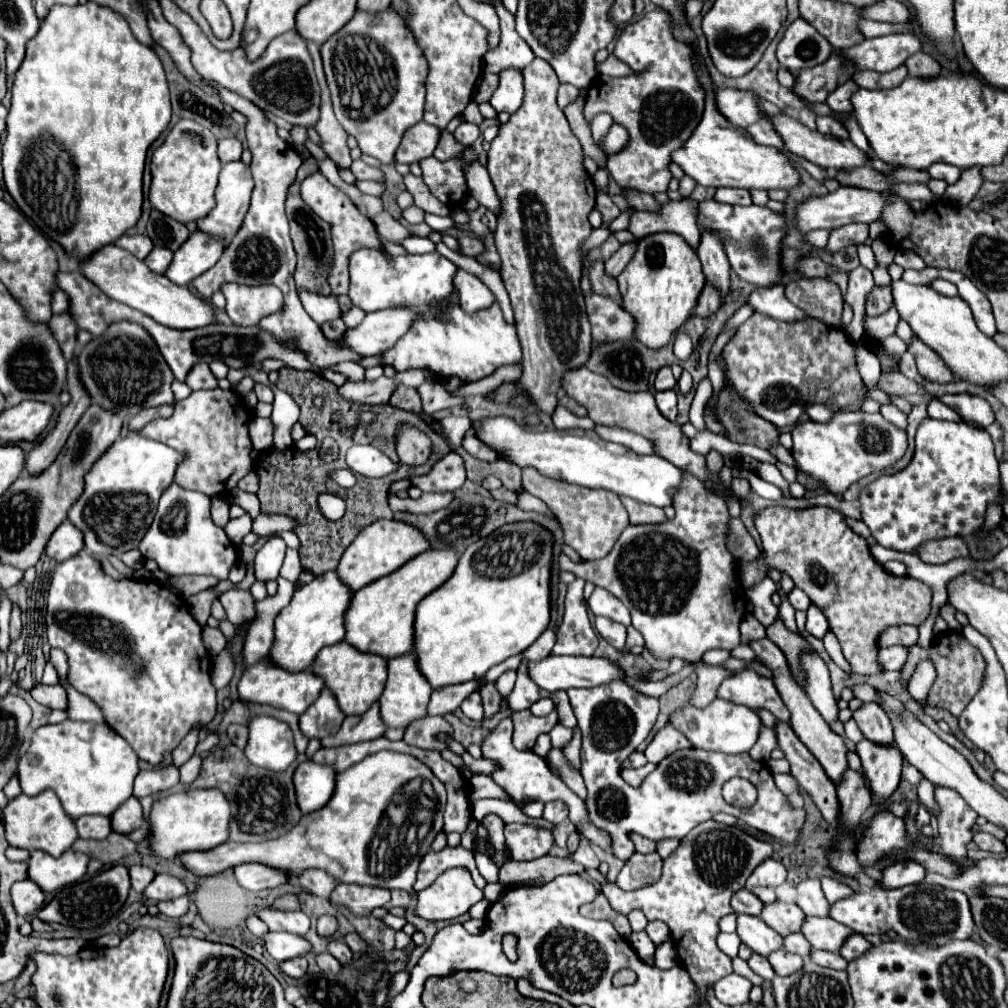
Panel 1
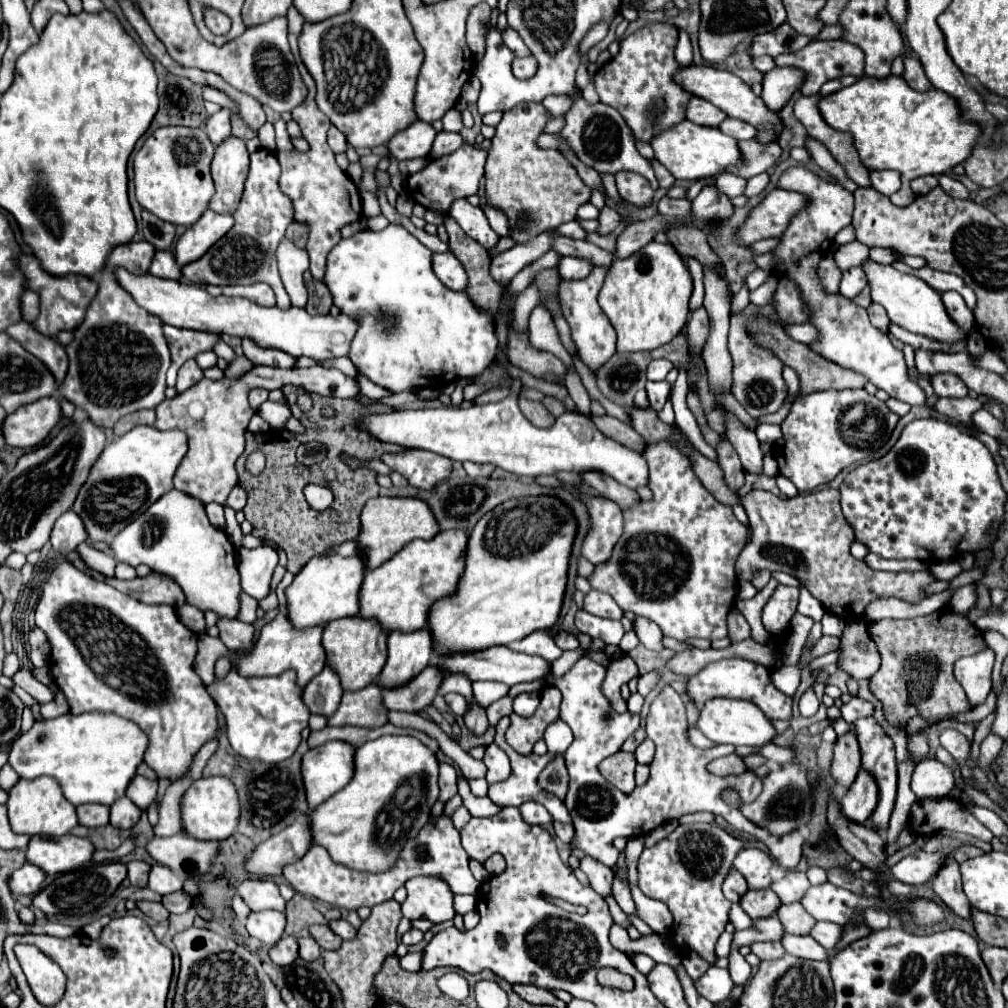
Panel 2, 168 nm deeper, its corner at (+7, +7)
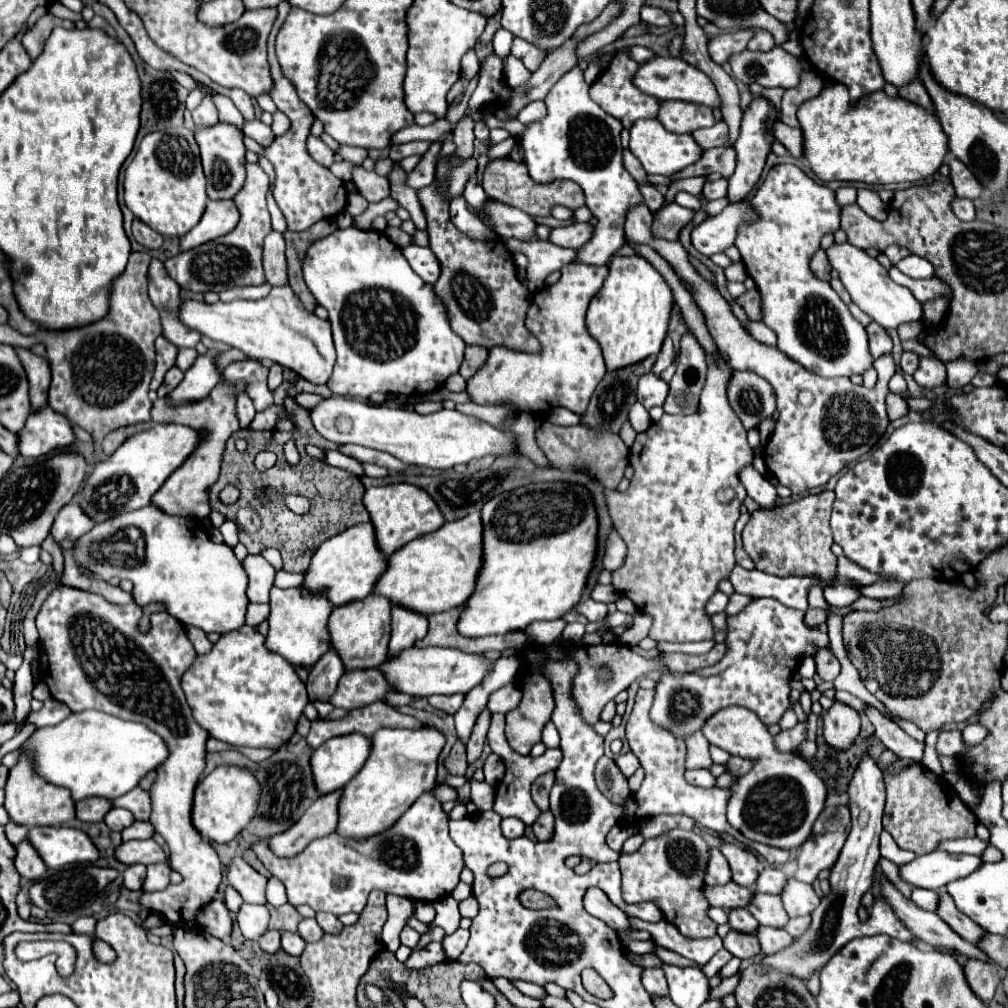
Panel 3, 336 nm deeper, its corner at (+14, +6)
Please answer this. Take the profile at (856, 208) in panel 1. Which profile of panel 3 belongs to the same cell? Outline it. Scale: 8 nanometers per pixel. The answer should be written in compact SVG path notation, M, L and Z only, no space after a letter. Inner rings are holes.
M740 202L734 206L728 204L718 216L708 218L702 224L694 226L690 234L692 246L704 256L724 252L728 246L734 244L738 224L746 220L754 220L754 210L750 208L748 202Z

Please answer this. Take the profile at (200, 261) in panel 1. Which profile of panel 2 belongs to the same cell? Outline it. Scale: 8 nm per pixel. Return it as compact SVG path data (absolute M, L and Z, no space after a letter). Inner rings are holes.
M207 209L197 223L185 229L185 233L179 237L175 245L175 261L179 267L185 267L201 255L207 253L211 245L215 245L229 229L233 227L231 215L219 215Z

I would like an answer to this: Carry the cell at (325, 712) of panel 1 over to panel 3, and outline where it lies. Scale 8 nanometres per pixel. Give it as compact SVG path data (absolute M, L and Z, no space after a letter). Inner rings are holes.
M330 648L310 670L310 678L306 682L306 690L310 696L310 702L322 700L328 702L330 694L334 694L334 688L344 674L342 660L334 648Z

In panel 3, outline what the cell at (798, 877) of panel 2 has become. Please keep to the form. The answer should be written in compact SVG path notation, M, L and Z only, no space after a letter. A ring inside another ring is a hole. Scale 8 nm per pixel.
M766 866L758 874L754 890L756 892L764 892L764 894L780 894L782 892L782 884L786 884L786 876L778 868Z

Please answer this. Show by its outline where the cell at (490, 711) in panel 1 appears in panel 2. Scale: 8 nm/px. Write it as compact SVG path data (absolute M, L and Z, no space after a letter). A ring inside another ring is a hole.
M473 699L473 705L471 705L471 709L465 713L465 717L463 717L463 721L465 721L465 725L469 727L469 729L473 729L475 731L475 735L481 735L481 733L485 733L487 731L487 727L489 727L489 721L487 721L487 713L485 713L485 709Z

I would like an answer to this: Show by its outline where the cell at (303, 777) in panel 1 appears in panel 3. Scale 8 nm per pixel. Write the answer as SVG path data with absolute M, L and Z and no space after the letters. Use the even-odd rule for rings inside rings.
M360 732L326 740L322 748L312 754L312 772L320 794L344 788L370 756L372 740Z

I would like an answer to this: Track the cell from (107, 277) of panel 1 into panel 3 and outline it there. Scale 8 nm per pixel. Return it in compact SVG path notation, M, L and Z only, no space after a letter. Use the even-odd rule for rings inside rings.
M272 286L266 298L254 302L234 300L228 304L206 304L184 300L180 316L186 326L198 330L200 334L238 348L252 360L278 362L286 370L292 370L294 374L316 386L326 384L332 374L336 350L332 342L330 322L320 320L312 312L308 312L290 286Z

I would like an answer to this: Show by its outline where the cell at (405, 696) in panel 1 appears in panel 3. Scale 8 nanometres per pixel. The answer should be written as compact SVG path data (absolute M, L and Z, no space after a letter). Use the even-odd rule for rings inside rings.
M392 606L392 638L390 638L390 654L398 654L404 648L414 646L416 640L424 638L428 632L428 618L410 608Z

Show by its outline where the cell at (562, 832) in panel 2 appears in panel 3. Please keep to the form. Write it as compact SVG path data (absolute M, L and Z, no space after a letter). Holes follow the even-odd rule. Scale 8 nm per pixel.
M550 810L542 812L542 814L536 818L536 822L532 824L532 830L534 830L534 836L536 836L538 840L546 842L546 840L552 836L552 832L554 832L554 816L552 816L552 812L550 812Z

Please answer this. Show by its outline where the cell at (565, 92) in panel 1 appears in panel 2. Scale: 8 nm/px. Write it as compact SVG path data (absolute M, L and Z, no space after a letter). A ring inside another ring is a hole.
M547 95L543 99L543 105L551 111L553 117L567 113L573 103L575 103L575 97L573 95Z

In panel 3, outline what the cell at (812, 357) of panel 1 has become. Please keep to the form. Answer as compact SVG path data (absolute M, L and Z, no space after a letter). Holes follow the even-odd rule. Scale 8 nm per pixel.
M734 372L728 390L730 406L746 430L756 428L776 412L776 396L766 380L754 372Z

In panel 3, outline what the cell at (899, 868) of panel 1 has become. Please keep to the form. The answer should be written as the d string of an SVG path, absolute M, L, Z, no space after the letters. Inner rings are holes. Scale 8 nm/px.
M936 850L932 854L914 858L906 866L900 866L900 874L912 886L940 890L948 882L972 874L980 864L982 860L978 856L958 856Z

